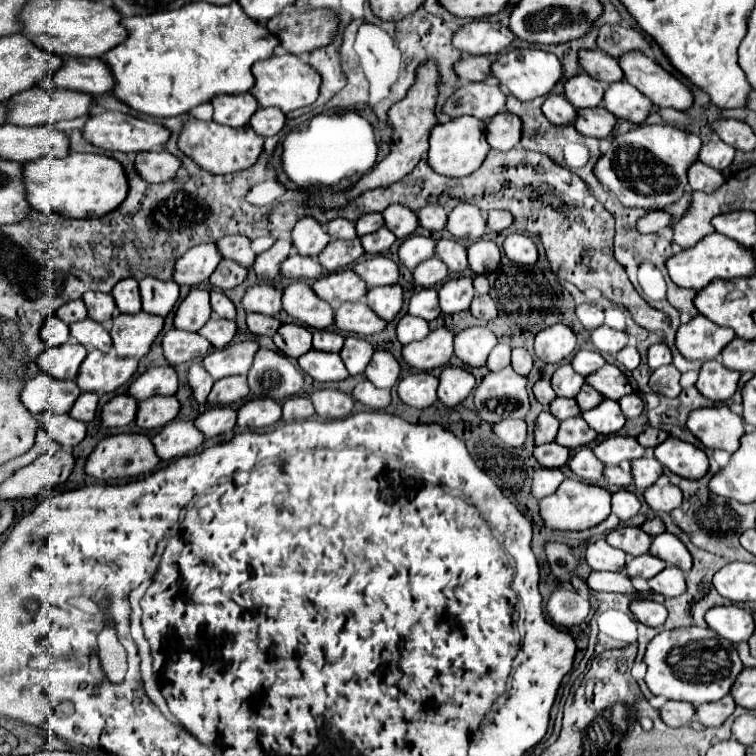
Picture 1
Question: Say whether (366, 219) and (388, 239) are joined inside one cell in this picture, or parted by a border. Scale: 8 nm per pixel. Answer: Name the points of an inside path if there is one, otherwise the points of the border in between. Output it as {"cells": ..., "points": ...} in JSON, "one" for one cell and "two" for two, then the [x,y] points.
{"cells":"two","points":[[361,239],[362,237],[365,237],[367,234],[372,234],[373,232],[376,232],[377,230],[379,230],[379,228],[382,228],[384,225]]}

